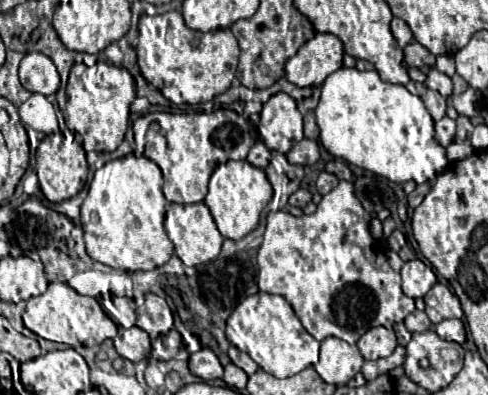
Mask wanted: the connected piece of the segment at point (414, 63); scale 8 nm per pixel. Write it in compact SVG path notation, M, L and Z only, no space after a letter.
M411 41L403 51L405 51L405 63L407 63L407 67L425 69L425 67L435 65L435 57L423 45L419 45L417 41Z

